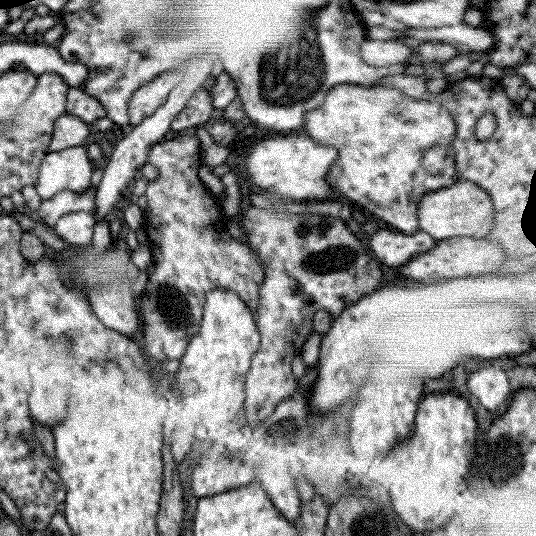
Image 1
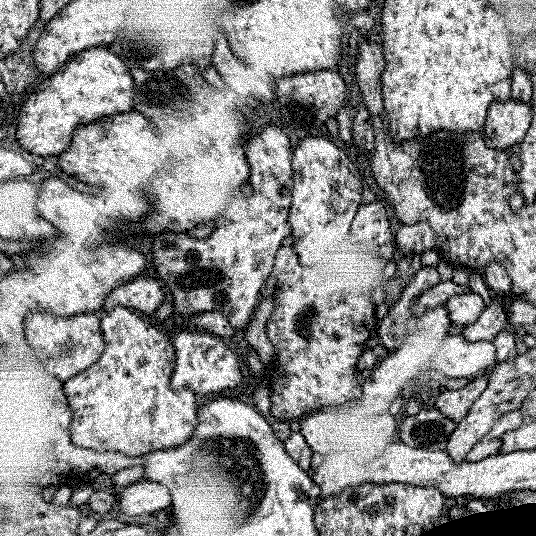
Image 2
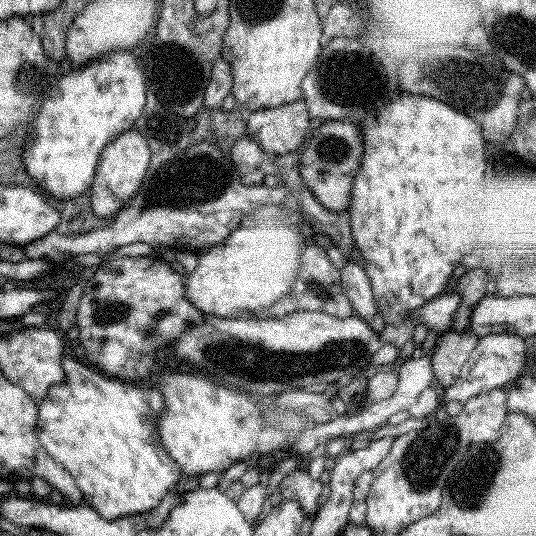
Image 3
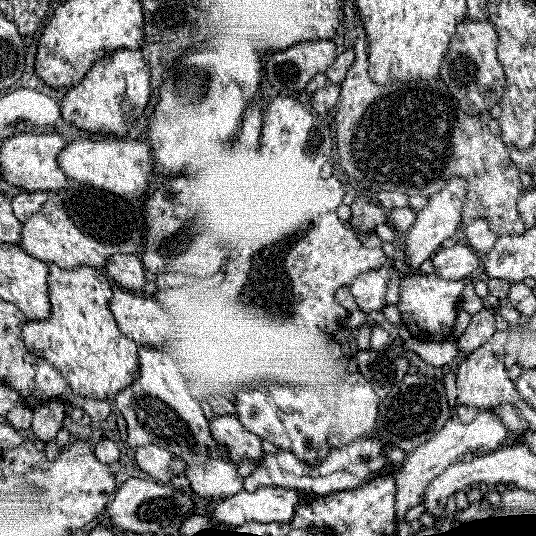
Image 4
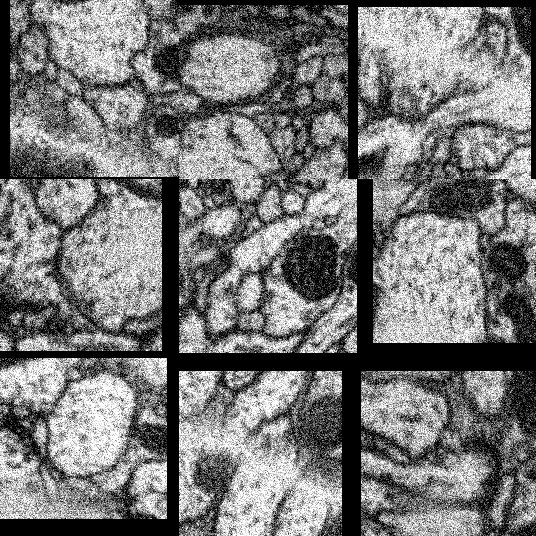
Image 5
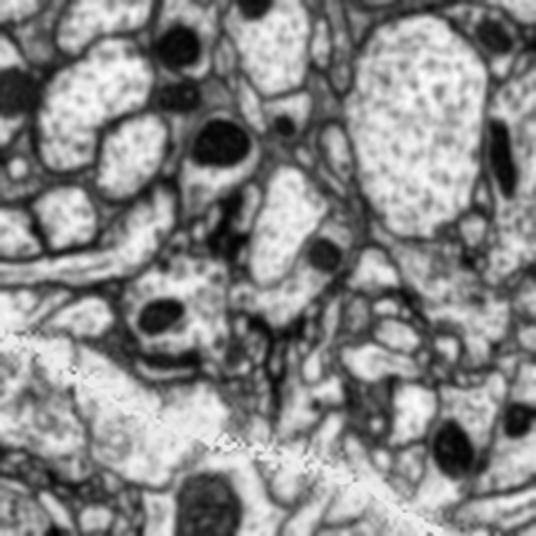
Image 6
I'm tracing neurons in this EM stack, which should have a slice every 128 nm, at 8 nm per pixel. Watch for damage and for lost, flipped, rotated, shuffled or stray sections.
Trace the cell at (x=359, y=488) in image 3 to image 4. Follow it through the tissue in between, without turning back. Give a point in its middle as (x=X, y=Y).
(x=429, y=303)

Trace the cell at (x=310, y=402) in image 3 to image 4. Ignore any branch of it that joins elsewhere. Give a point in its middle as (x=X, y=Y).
(x=533, y=255)

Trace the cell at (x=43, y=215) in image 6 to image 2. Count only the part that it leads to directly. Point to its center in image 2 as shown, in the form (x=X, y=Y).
(x=69, y=211)

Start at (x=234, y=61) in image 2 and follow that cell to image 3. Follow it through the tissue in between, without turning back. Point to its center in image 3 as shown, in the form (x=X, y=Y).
(x=247, y=156)

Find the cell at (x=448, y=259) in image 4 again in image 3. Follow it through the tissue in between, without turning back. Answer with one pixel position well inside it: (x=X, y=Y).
(x=381, y=387)

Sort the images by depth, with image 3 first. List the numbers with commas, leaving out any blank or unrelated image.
3, 5, 6, 1, 2, 4

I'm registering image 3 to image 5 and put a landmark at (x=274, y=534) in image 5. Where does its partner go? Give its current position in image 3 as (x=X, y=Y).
(x=95, y=173)

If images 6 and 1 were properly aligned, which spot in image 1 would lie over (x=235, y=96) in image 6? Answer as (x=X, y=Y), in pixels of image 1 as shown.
(x=295, y=480)

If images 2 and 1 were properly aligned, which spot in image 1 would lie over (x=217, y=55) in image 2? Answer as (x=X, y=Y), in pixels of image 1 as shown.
(x=301, y=514)

